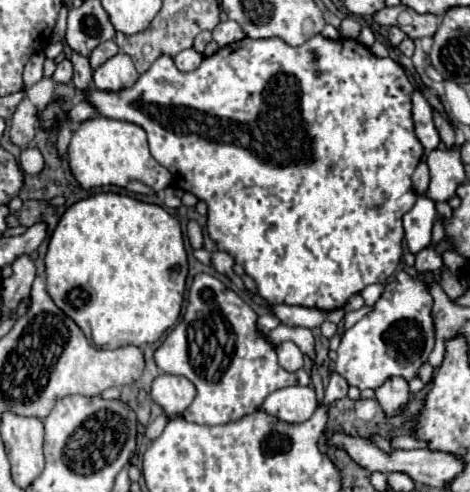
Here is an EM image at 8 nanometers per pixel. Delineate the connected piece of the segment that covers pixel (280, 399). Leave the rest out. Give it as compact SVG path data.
M285 387L273 391L261 405L269 415L287 423L307 421L307 387Z

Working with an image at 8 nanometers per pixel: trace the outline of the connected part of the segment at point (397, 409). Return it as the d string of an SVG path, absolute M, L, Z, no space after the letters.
M391 377L389 381L385 381L385 385L381 385L375 391L375 399L377 399L379 407L383 409L385 417L401 415L405 411L405 405L407 405L409 397L411 397L409 385L401 377Z

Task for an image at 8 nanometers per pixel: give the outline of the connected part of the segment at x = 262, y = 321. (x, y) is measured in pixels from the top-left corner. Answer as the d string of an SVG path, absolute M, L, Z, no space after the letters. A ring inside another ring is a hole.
M265 313L265 315L261 315L259 319L257 319L257 329L263 333L263 335L267 335L271 329L275 329L279 325L279 319L277 317L273 317L271 313Z

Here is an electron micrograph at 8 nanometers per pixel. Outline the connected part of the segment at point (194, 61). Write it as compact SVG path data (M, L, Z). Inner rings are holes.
M193 47L181 51L175 57L175 65L179 71L193 71L193 69L197 69L197 65L201 65L201 61L203 61L203 55L197 53Z

